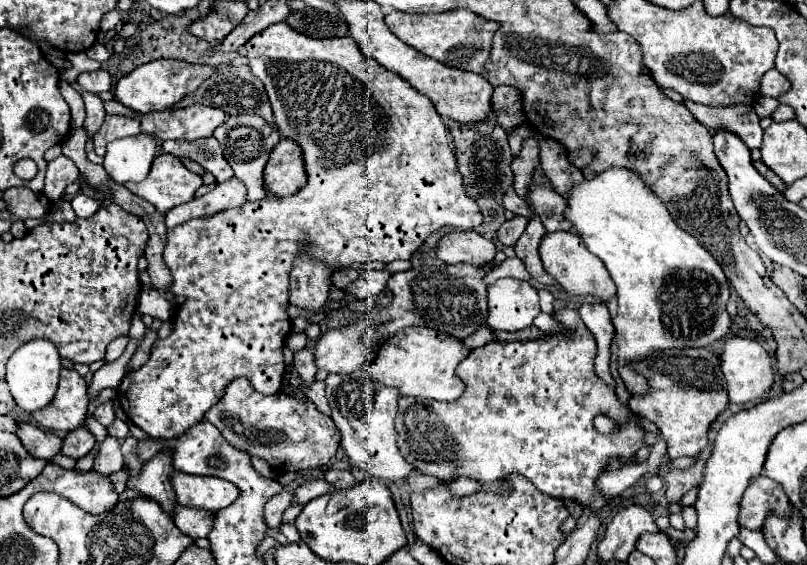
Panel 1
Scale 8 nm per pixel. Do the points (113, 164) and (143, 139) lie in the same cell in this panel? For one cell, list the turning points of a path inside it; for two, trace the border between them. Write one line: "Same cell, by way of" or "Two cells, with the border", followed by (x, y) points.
Same cell, by way of (118, 158)

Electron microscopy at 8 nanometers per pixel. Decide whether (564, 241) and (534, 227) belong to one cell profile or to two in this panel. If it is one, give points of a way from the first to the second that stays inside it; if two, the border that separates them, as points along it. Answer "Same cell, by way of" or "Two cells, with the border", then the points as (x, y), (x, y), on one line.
Two cells, with the border (548, 233), (541, 240), (539, 254), (543, 268), (555, 278), (558, 284)

